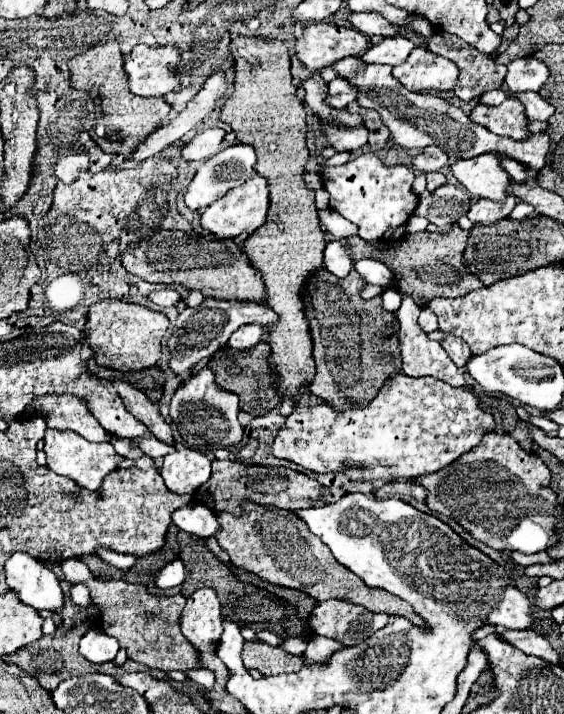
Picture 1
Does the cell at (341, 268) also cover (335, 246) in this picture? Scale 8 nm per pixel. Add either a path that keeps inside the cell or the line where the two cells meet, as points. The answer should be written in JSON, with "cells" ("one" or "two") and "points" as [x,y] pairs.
{"cells":"one","points":[[336,257]]}

